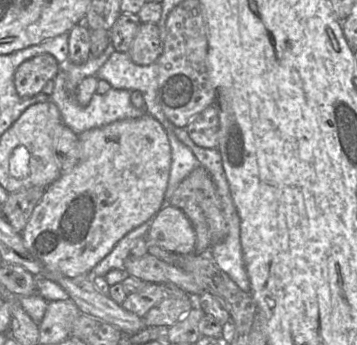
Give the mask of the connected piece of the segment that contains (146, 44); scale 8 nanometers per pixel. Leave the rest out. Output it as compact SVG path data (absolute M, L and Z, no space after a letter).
M140 23L127 53L137 65L156 63L161 54L160 35L157 25L154 23Z

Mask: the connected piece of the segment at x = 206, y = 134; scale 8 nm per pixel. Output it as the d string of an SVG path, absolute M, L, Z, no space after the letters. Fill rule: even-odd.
M214 106L208 107L197 115L185 129L197 146L217 149L219 120Z

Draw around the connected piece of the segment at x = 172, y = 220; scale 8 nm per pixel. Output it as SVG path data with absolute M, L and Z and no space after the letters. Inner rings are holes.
M165 205L153 217L146 239L168 252L185 255L195 252L196 235L180 208Z

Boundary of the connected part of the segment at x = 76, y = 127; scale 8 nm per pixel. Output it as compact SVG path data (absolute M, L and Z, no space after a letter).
M62 69L55 76L53 82L54 88L52 94L50 95L51 101L59 110L62 124L70 128L78 135L91 129L107 126L116 121L138 118L146 114L143 109L138 109L132 105L130 100L131 92L128 90L111 88L105 94L99 94L96 92L92 96L89 104L85 107L82 107L78 103L76 96L69 93L66 89L66 78Z

